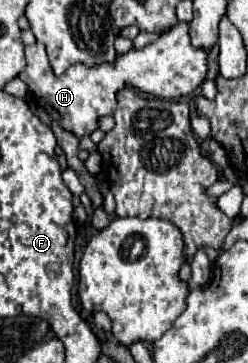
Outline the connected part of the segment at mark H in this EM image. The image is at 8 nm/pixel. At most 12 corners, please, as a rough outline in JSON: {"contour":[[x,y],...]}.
{"contour":[[187,23],[155,43],[61,77],[41,43],[19,79],[65,131],[91,135],[125,85],[159,99],[191,95],[207,53]]}

